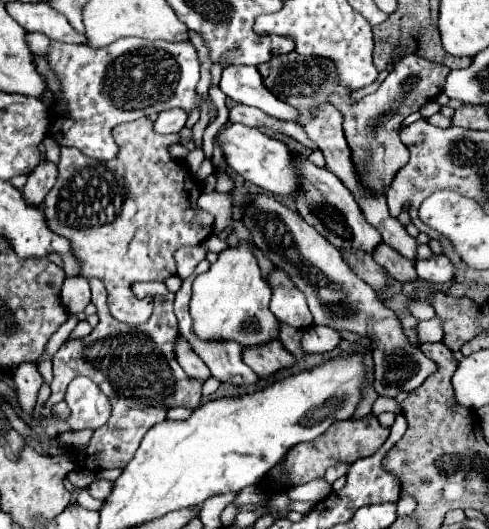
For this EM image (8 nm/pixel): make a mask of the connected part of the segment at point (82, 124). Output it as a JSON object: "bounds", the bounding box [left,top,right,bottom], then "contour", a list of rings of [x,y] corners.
{"bounds":[46,37,202,161],"contour":[[[124,37],[100,49],[50,41],[46,61],[60,81],[64,101],[62,123],[58,127],[58,119],[50,119],[48,135],[52,135],[60,147],[76,147],[98,161],[116,157],[118,147],[112,139],[116,125],[174,107],[192,111],[202,103],[196,93],[200,63],[190,41],[168,43]]]}

